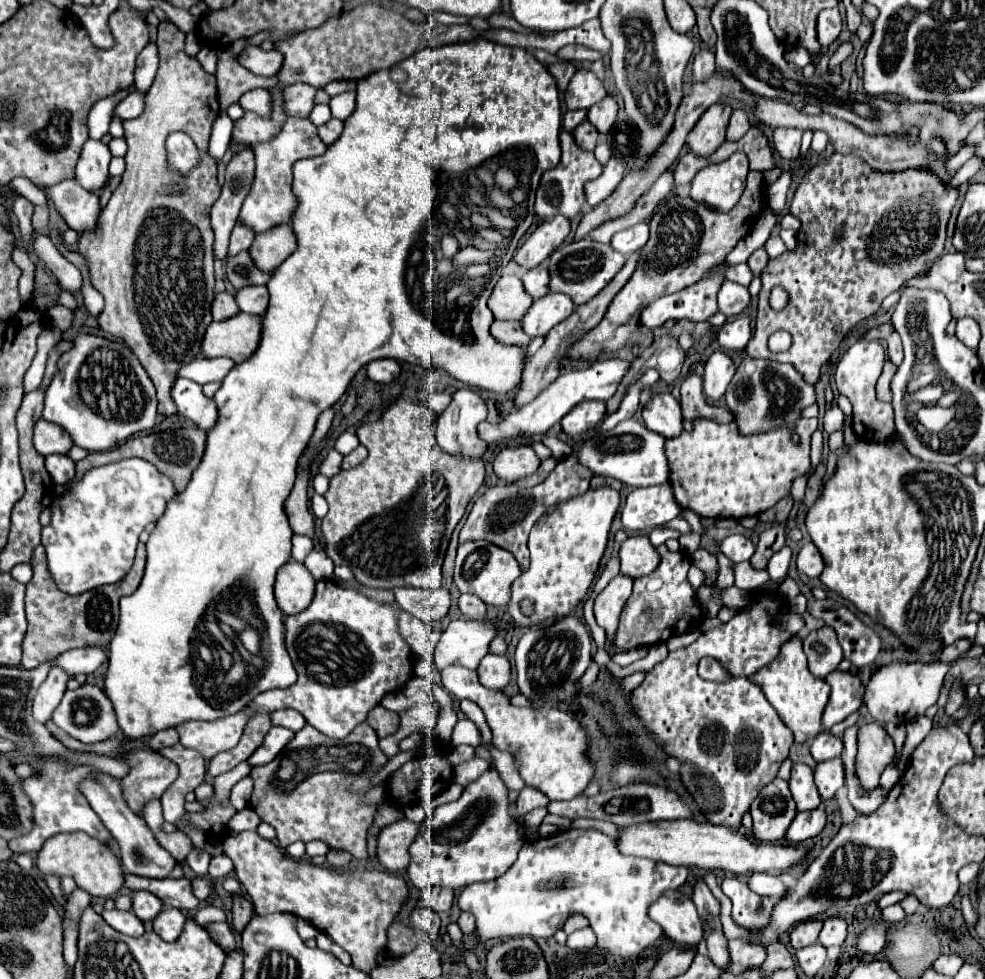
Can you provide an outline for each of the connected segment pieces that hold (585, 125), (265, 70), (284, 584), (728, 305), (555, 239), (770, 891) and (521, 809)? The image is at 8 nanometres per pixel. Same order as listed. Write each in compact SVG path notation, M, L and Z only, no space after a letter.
M582 121L582 125L578 125L572 131L572 135L574 135L574 141L578 143L578 147L582 147L586 151L594 151L596 139L598 139L598 129L590 121Z
M250 45L238 55L238 63L242 67L246 67L248 71L252 71L254 75L274 77L278 73L278 69L282 67L282 55L276 49L264 51L260 47Z
M288 561L282 565L276 575L274 595L284 615L296 615L304 611L314 597L314 585L314 577L302 563Z
M724 281L720 291L718 291L718 309L726 317L736 317L742 313L750 303L750 293L746 287L734 283L734 281Z
M556 215L554 219L540 223L536 231L516 251L514 261L526 269L540 265L552 251L556 251L564 243L568 233L570 233L570 219L564 215Z
M754 873L748 881L750 889L758 895L770 895L770 897L778 897L782 899L788 893L788 887L774 875L768 873Z
M524 787L520 791L520 797L516 801L516 815L518 817L524 817L526 813L530 813L532 809L536 807L546 807L550 803L550 799L544 795L544 793L538 793L536 789L528 789Z

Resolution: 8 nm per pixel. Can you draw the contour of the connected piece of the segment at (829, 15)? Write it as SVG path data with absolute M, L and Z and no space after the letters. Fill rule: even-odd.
M826 9L818 15L818 41L822 47L828 47L842 29L842 19L838 9Z

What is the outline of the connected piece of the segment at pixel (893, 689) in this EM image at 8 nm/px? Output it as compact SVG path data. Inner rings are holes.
M920 661L884 665L872 673L870 683L866 685L864 705L868 707L868 713L874 717L874 721L878 721L880 725L910 723L916 717L924 715L928 707L936 705L948 669L950 669L948 663L920 663Z

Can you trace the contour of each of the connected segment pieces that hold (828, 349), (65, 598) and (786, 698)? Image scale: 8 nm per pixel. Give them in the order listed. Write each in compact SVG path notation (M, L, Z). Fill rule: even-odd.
M834 153L828 163L812 169L806 181L796 189L796 197L790 203L790 213L802 223L796 233L796 249L770 259L768 267L762 271L756 331L748 341L748 355L790 363L802 373L806 383L816 385L822 375L822 365L858 321L876 315L882 301L892 291L900 289L908 279L928 275L930 263L944 251L946 225L956 199L958 187L950 187L934 171L924 167L898 173L880 173L862 161L862 157ZM774 285L782 285L790 293L790 303L780 313L768 311L768 295ZM778 329L792 335L792 347L784 353L772 353L768 349L768 337Z
M138 543L136 561L130 573L118 585L102 585L98 589L80 593L80 595L68 595L56 589L52 575L48 571L46 553L42 545L38 545L30 561L34 569L34 577L26 585L28 633L24 637L24 657L22 657L24 669L34 669L42 661L56 657L58 653L64 653L68 649L96 647L96 645L106 647L112 641L118 627L118 601L122 595L132 595L138 589L144 575L144 561L146 561L146 549L144 549L144 543Z
M800 637L788 639L780 647L778 657L770 665L758 669L758 673L754 673L750 677L750 681L762 687L770 705L776 709L776 713L786 723L786 727L790 727L790 731L794 733L796 743L806 743L822 731L820 717L822 717L822 711L824 711L828 697L830 697L830 685L826 685L824 679L814 677L808 671L806 655L802 651L802 639Z

